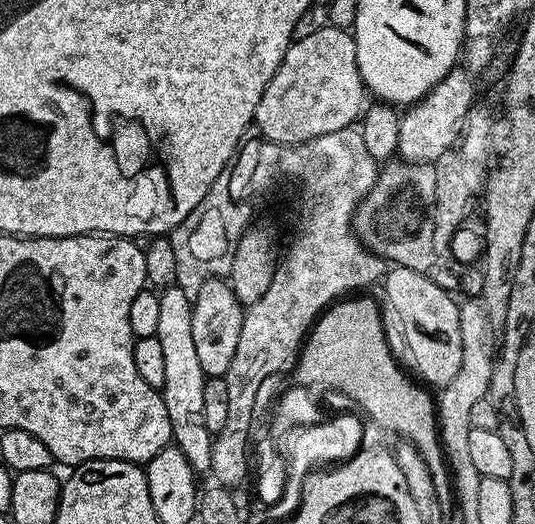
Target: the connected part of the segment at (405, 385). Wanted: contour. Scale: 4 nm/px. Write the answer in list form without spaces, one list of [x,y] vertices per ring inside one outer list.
[[[344,297],[333,302],[312,324],[304,340],[304,346],[300,349],[300,358],[296,361],[295,382],[309,389],[325,387],[328,391],[341,391],[346,398],[353,399],[361,407],[359,410],[365,416],[368,414],[374,422],[381,423],[382,426],[389,427],[392,431],[397,431],[401,440],[413,443],[430,465],[430,473],[434,479],[445,479],[450,472],[442,454],[433,396],[428,396],[423,391],[425,388],[411,374],[408,376],[409,372],[392,355],[392,350],[388,345],[388,334],[384,331],[384,319],[379,303],[371,297],[356,298],[360,297]]]

